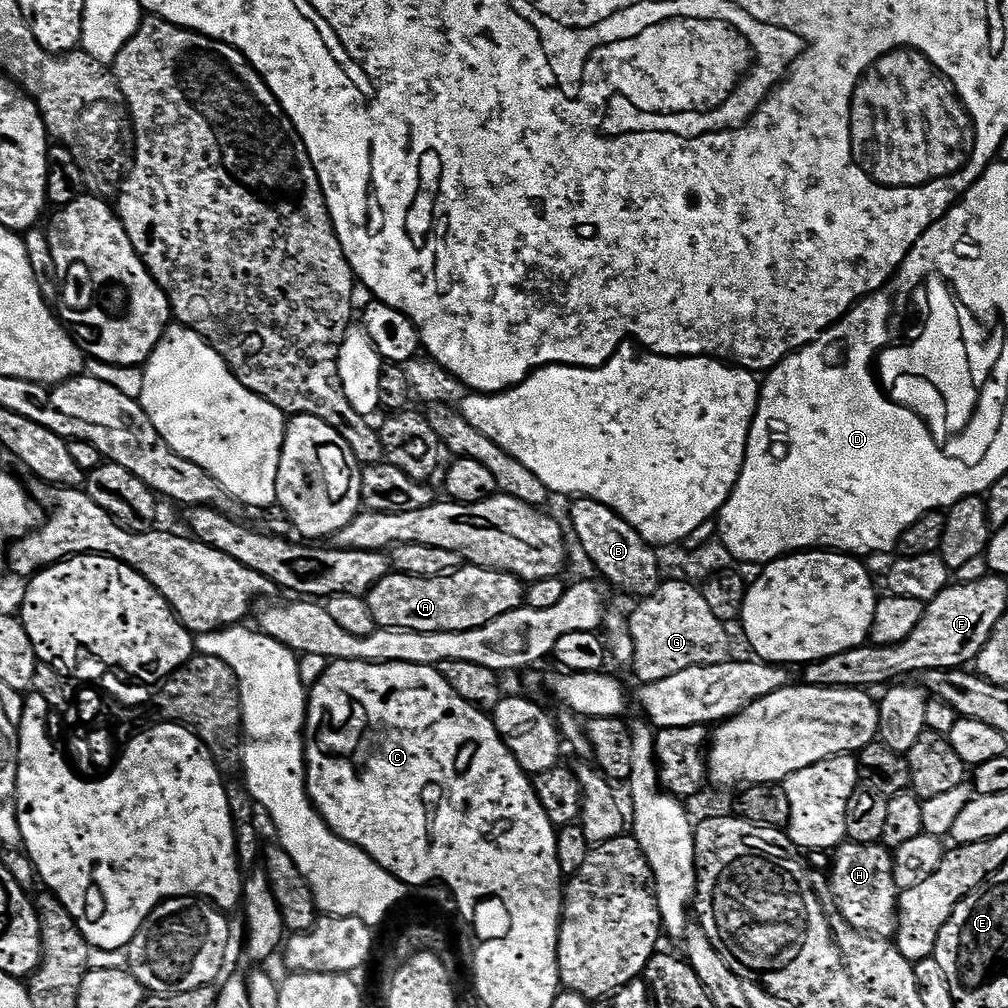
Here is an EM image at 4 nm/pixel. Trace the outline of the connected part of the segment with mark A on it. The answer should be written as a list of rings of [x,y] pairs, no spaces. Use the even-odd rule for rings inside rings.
[[[463,566],[447,575],[414,577],[389,571],[367,594],[370,615],[377,628],[401,628],[415,632],[461,632],[486,626],[510,610],[525,607],[525,581],[495,568]]]

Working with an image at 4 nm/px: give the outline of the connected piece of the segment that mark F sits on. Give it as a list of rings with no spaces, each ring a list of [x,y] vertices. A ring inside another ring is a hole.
[[[989,577],[964,584],[951,583],[937,598],[925,605],[923,618],[917,629],[902,645],[906,671],[923,674],[930,669],[964,668],[975,661],[989,640],[994,626],[1000,621],[1002,611],[1001,579]]]

